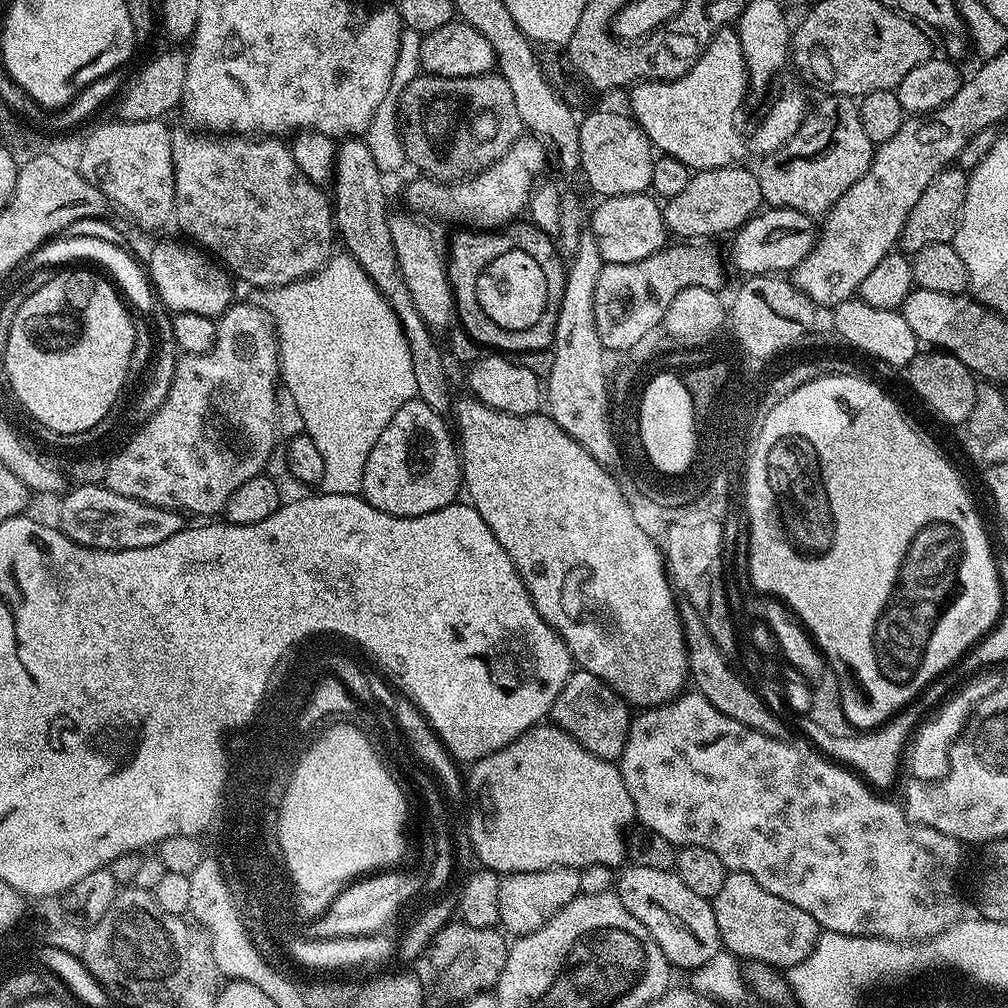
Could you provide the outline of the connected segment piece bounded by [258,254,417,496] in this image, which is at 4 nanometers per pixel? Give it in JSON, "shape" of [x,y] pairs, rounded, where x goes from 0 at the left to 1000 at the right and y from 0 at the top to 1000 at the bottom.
{"shape":[[[344,252],[330,253],[321,265],[316,266],[310,274],[302,278],[293,278],[290,282],[281,282],[279,286],[262,288],[257,291],[256,304],[260,309],[265,310],[274,327],[276,340],[278,343],[278,376],[280,385],[290,392],[290,401],[294,404],[294,409],[298,412],[298,417],[302,420],[301,428],[315,442],[319,449],[319,462],[321,469],[315,481],[318,489],[343,490],[344,492],[357,492],[360,489],[359,474],[363,470],[363,454],[367,454],[367,446],[371,446],[371,438],[379,432],[379,427],[391,415],[391,411],[405,397],[414,396],[413,380],[411,379],[411,366],[407,363],[407,343],[403,339],[403,331],[391,308],[385,303],[385,297],[373,286],[373,281],[359,268],[359,264],[350,254]]]}

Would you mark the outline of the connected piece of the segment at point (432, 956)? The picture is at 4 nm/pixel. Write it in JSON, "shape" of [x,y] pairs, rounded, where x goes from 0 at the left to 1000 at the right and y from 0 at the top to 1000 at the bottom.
{"shape":[[[459,915],[441,917],[438,925],[429,933],[429,938],[423,945],[423,952],[426,952],[437,963],[433,976],[437,979],[438,986],[445,988],[446,991],[453,992],[453,994],[459,994],[470,986],[491,981],[494,970],[502,958],[506,939],[505,934],[503,932],[500,934],[500,932],[502,932],[501,926],[492,921],[475,921]]]}

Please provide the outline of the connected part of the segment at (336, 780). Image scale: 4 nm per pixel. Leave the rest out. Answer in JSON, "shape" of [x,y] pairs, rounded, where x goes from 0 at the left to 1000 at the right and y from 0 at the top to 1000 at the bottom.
{"shape":[[[333,722],[331,728],[320,730],[317,738],[313,737],[308,740],[308,748],[304,752],[300,752],[298,763],[294,764],[293,771],[286,774],[284,793],[279,796],[277,803],[279,845],[282,848],[283,859],[286,862],[286,868],[293,884],[302,888],[302,893],[308,900],[321,903],[342,880],[354,871],[363,870],[366,867],[375,866],[378,863],[385,863],[390,859],[396,858],[398,856],[397,810],[401,810],[404,802],[403,786],[395,777],[394,771],[387,765],[386,759],[381,757],[376,747],[368,742],[366,738],[360,738],[357,735],[357,730],[350,728],[349,722]]]}

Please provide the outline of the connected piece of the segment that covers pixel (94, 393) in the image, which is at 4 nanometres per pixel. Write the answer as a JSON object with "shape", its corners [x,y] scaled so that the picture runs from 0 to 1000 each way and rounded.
{"shape":[[[71,268],[57,269],[55,276],[25,296],[15,313],[9,338],[2,352],[8,381],[13,391],[20,396],[21,403],[42,424],[60,433],[87,429],[106,415],[107,408],[114,403],[123,385],[123,376],[131,361],[131,348],[135,345],[132,311],[125,305],[114,281],[102,273],[94,274],[91,270],[67,269]]]}

